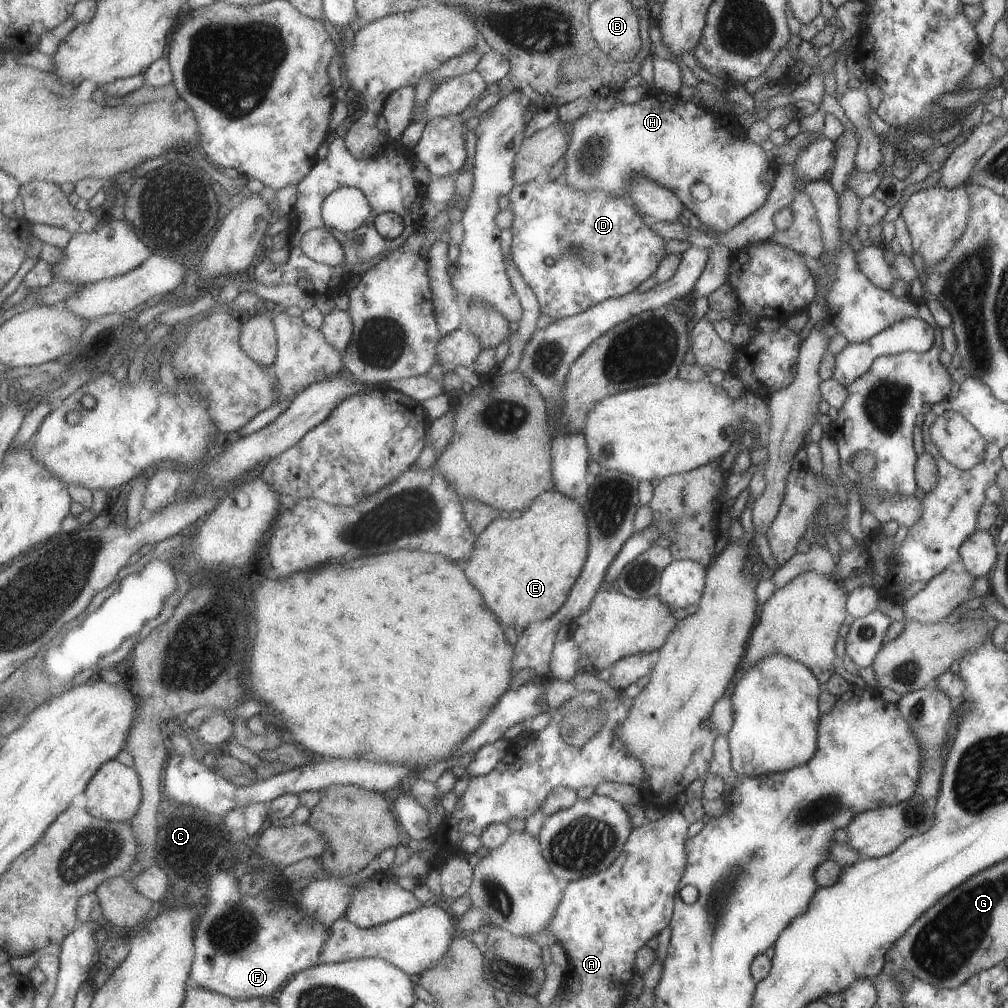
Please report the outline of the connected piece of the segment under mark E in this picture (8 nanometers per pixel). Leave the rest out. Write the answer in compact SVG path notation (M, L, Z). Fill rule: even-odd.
M554 489L544 492L519 518L494 519L481 533L474 556L470 564L466 564L466 572L472 576L472 582L480 592L484 592L484 598L496 616L500 616L506 626L515 625L517 629L524 630L536 622L552 618L564 608L588 558L588 544L588 518L582 510L582 502Z

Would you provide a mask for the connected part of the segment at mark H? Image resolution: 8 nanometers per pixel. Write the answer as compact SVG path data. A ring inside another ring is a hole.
M666 92L651 98L646 96L638 104L616 101L609 111L589 110L574 123L564 124L572 130L573 144L570 144L566 154L568 169L564 179L572 188L578 192L602 190L606 194L620 196L634 206L628 194L628 180L632 180L632 176L644 176L675 192L687 214L695 214L712 232L728 232L756 210L764 208L762 204L767 201L776 180L778 164L775 157L749 138L747 130L737 118L732 114L711 111L701 103L696 104Z

